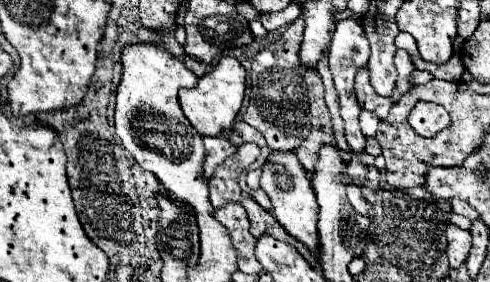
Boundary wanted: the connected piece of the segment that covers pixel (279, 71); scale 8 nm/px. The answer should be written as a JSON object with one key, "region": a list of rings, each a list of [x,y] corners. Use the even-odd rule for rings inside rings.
{"region":[[[299,17],[283,33],[281,39],[267,45],[251,61],[251,99],[243,113],[243,121],[263,133],[271,151],[293,151],[309,135],[309,99],[307,85],[301,75],[297,51],[303,39],[303,17]]]}

